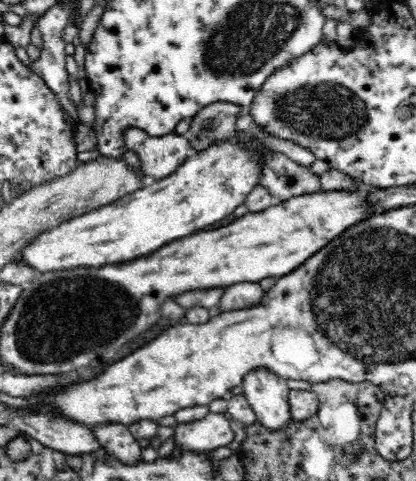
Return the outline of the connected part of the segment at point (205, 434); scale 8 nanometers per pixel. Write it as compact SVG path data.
M209 412L204 418L193 422L178 423L174 427L174 447L183 453L202 453L226 447L232 439L234 433L230 428L230 422L224 414Z

